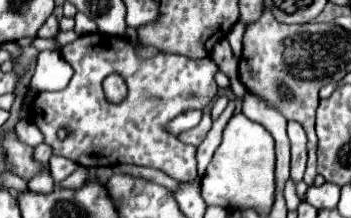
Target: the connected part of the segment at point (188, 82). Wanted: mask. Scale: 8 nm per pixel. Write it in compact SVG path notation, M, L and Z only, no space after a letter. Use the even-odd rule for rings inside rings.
M100 32L80 36L78 40L66 44L60 50L60 54L74 68L74 76L70 84L60 92L42 92L32 102L32 122L42 130L44 142L54 148L56 156L70 158L80 166L106 166L106 164L118 164L118 162L150 166L150 168L158 168L166 172L170 178L180 180L180 182L188 182L198 176L195 157L197 148L186 145L178 138L170 136L168 132L164 132L164 124L172 120L178 112L188 110L188 108L202 110L216 98L218 86L214 82L214 74L218 72L218 66L212 62L212 58L206 56L200 60L190 60L184 56L158 52L156 58L152 60L140 60L128 40L120 36L100 34ZM114 72L124 76L128 84L128 96L122 104L110 104L102 92L102 80ZM60 128L70 130L66 140L58 140L56 132Z

